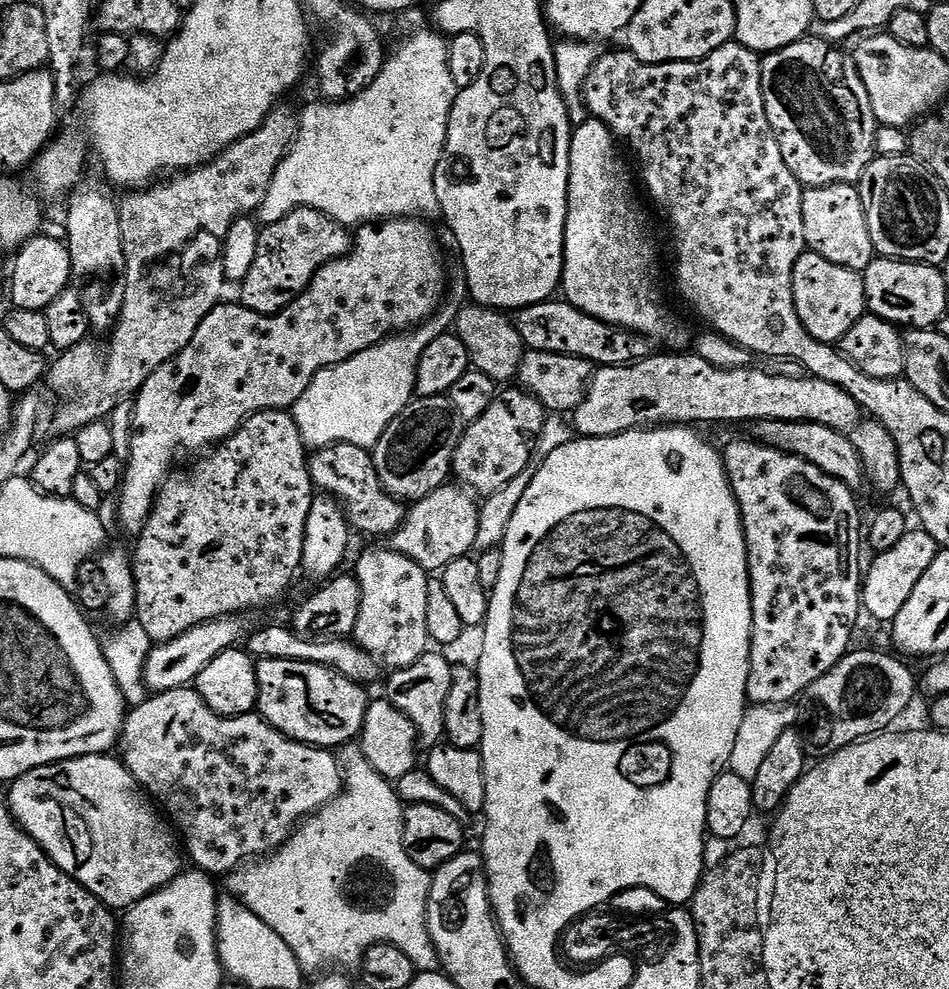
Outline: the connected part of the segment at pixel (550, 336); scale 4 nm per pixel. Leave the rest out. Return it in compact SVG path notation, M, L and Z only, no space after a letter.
M564 298L543 300L540 304L521 308L515 313L514 323L516 329L520 331L527 351L581 356L583 360L588 360L594 366L633 364L653 355L654 352L654 348L648 345L651 344L649 337L602 322L578 310Z

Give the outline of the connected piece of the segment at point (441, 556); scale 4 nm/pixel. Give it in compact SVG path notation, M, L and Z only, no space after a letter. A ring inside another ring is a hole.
M445 486L439 488L438 490L434 490L434 494L415 501L415 503L407 509L400 529L390 538L390 547L392 547L395 552L401 552L406 558L418 562L418 566L422 566L424 571L429 574L439 573L446 566L450 566L450 562L469 555L469 553L475 549L480 509L477 501L472 501L471 498L473 499L473 497L469 495L463 487L452 487L453 486Z

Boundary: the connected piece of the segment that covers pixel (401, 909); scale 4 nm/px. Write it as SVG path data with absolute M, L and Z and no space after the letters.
M349 743L339 753L338 759L344 774L344 788L339 796L303 821L275 852L228 873L227 891L242 902L250 914L258 914L258 918L262 918L262 922L266 922L266 926L270 926L270 930L274 930L274 934L294 950L294 958L298 958L305 973L319 973L325 966L352 970L348 968L355 964L356 967L363 965L364 955L376 944L398 946L402 954L414 962L417 973L439 972L440 955L428 929L432 877L429 869L418 866L418 862L406 854L406 805L396 793L393 781L382 778L382 774L366 762L359 743Z

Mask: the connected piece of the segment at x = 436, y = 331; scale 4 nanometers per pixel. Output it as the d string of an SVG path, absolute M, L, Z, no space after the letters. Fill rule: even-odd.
M457 278L453 284L451 281L446 302L441 303L438 311L415 330L397 334L362 350L357 356L351 356L346 362L317 372L314 382L306 386L306 394L302 394L290 410L305 445L312 450L331 444L353 444L369 450L375 448L386 426L390 426L396 415L413 400L418 362L426 346L455 325L456 315L465 307L467 296L467 280Z

